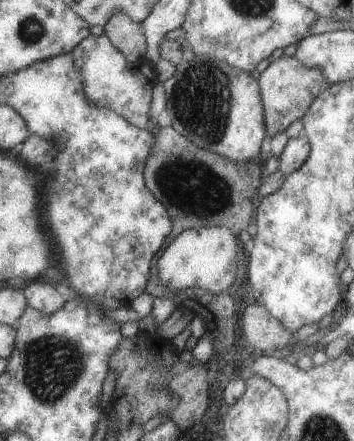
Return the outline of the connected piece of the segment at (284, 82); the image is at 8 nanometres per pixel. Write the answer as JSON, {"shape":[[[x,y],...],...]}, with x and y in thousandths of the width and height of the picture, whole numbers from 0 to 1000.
{"shape":[[[797,125],[788,132],[763,134],[757,150],[726,179],[743,243],[749,306],[763,311],[802,299],[825,274],[850,270],[881,227],[898,220],[898,213],[921,193],[921,181],[898,154],[873,154],[853,147],[831,125]]]}

